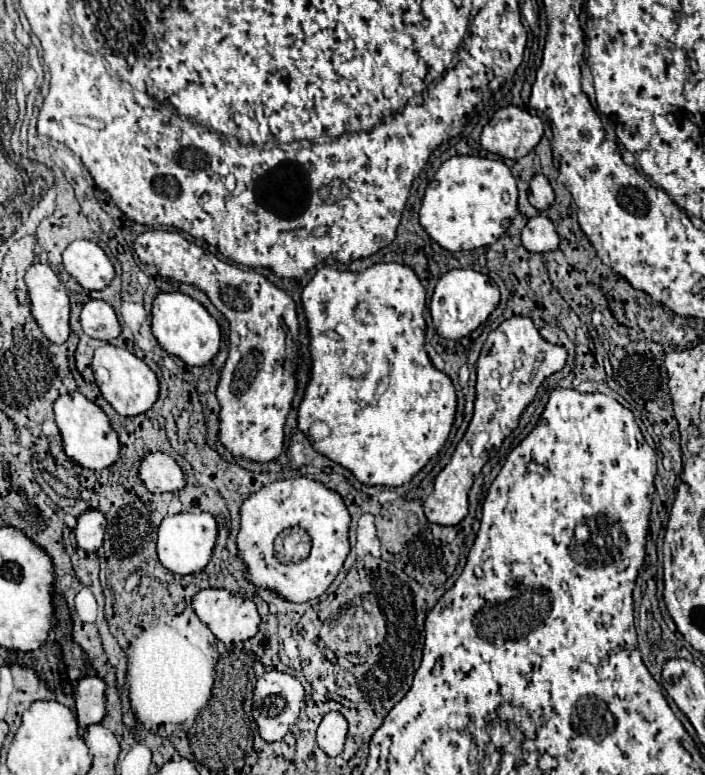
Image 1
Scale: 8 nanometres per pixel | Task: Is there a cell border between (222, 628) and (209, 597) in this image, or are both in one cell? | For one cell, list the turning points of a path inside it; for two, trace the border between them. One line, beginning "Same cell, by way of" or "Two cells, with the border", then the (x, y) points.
Same cell, by way of (217, 613)

